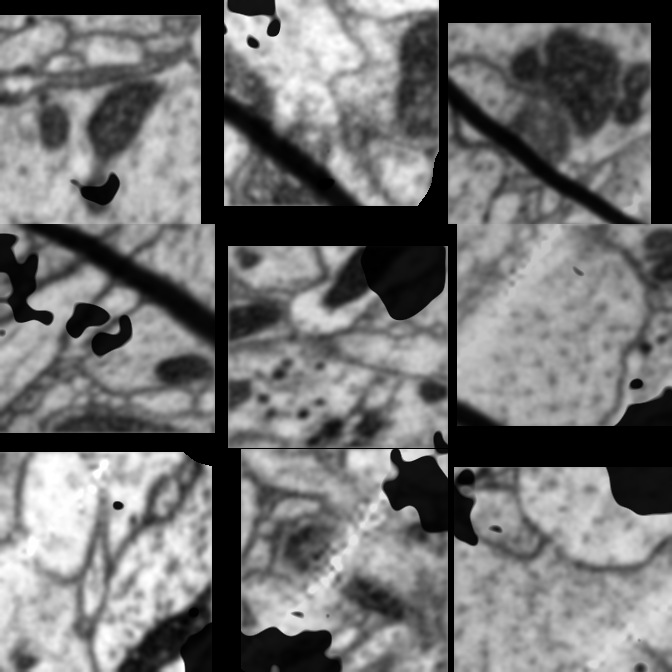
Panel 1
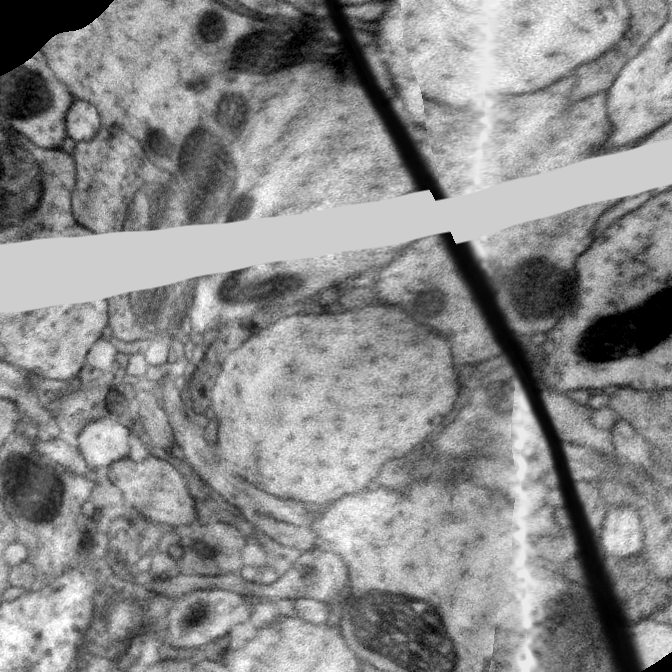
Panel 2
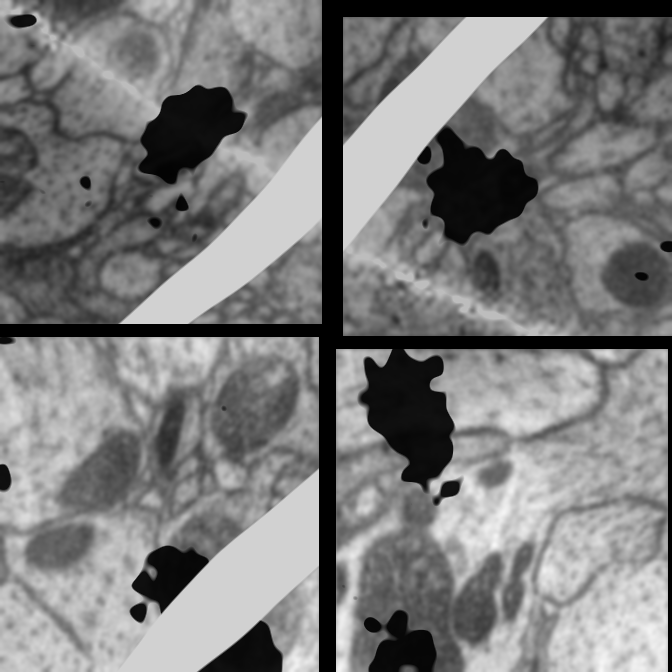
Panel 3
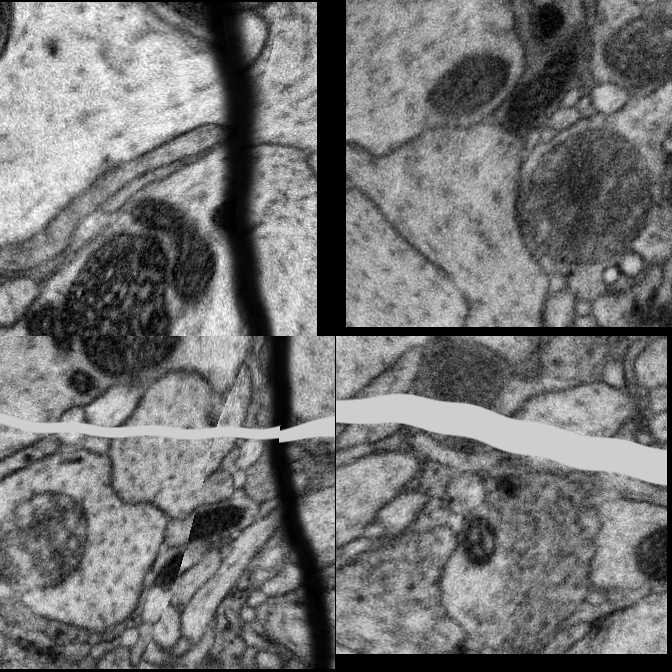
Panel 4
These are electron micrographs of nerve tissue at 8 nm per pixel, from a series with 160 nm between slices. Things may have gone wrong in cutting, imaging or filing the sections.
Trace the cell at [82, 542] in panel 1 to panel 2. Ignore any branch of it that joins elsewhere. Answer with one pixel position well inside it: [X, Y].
[653, 89]

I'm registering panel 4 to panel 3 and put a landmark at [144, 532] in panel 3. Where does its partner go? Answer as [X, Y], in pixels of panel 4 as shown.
[509, 156]

